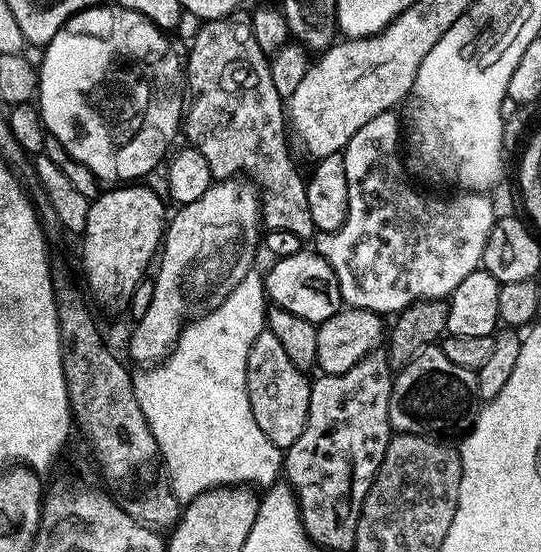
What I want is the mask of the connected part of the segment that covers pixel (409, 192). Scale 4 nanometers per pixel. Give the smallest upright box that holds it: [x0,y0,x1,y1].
[315,110,499,317]

